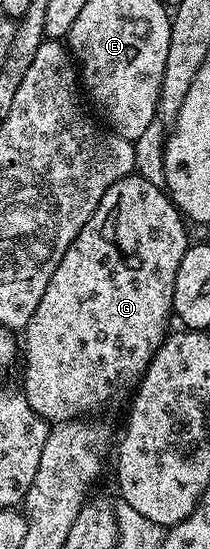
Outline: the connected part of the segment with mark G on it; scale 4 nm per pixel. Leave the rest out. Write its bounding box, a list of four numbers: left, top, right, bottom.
[20,172,188,424]

